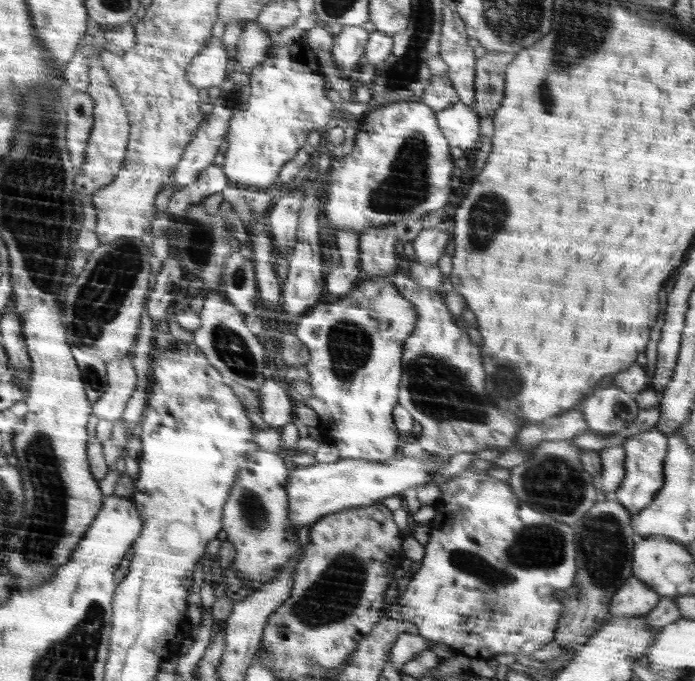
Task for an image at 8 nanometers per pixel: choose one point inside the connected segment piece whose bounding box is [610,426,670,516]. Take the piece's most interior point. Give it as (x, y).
(645, 464)

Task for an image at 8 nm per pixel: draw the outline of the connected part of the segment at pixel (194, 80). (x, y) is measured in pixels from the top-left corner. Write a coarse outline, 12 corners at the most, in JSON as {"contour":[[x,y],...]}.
{"contour":[[221,38],[192,62],[188,83],[216,89],[226,78],[229,58]]}

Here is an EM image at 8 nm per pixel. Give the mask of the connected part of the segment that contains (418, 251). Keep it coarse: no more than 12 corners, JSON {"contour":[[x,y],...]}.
{"contour":[[425,227],[411,243],[418,263],[438,267],[450,235]]}

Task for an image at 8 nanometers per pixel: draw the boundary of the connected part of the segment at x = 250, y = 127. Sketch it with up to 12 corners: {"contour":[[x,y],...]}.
{"contour":[[272,47],[231,118],[228,182],[273,191],[326,128],[316,54]]}

